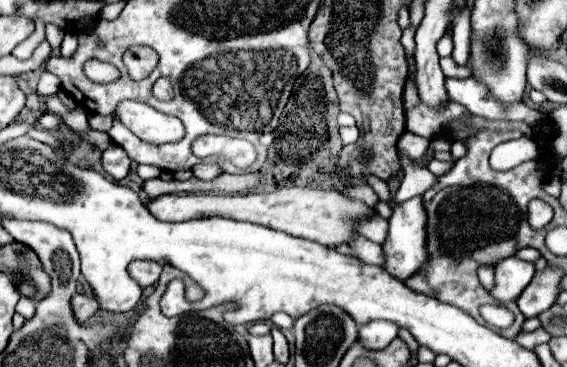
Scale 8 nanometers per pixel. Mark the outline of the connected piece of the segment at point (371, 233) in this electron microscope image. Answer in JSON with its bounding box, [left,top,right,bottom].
[356,214,388,244]

